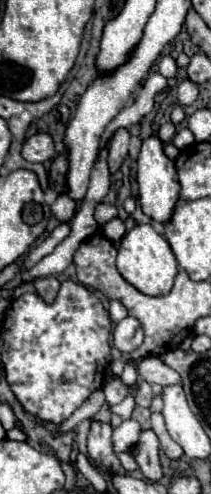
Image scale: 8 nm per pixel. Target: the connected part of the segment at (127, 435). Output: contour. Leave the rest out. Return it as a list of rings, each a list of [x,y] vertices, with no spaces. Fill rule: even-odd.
[[[134,419],[122,421],[122,425],[116,427],[114,433],[112,433],[114,453],[118,455],[118,453],[124,453],[124,451],[128,451],[130,447],[134,447],[136,441],[138,441],[138,437],[140,437],[140,431],[142,431],[142,427],[140,427],[138,421],[134,421]]]

